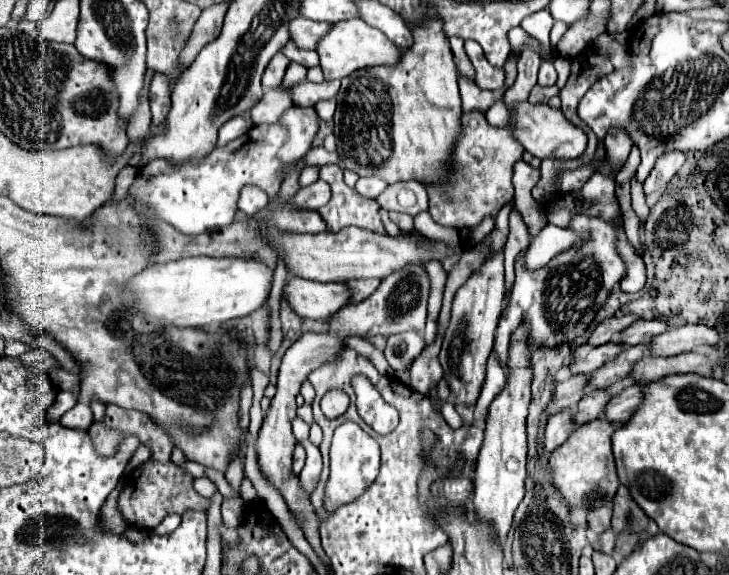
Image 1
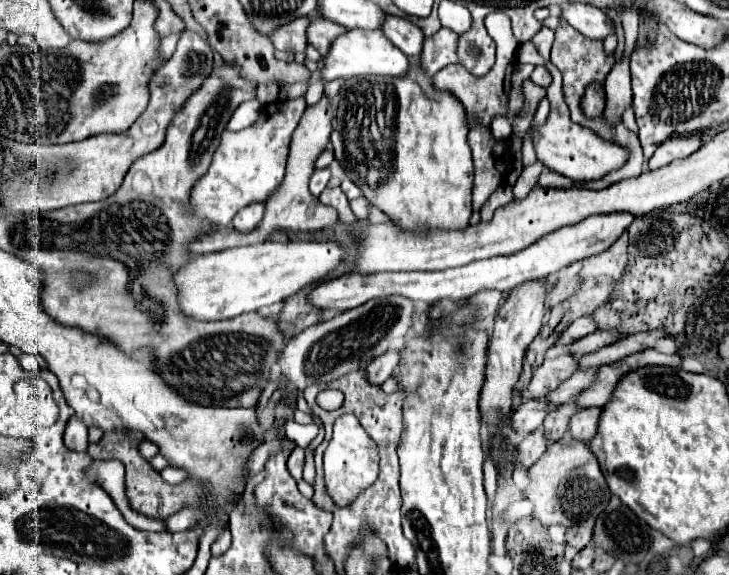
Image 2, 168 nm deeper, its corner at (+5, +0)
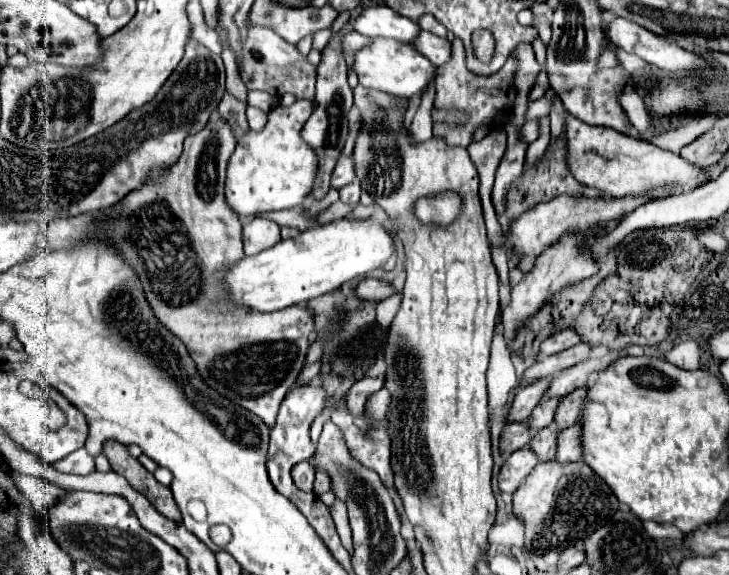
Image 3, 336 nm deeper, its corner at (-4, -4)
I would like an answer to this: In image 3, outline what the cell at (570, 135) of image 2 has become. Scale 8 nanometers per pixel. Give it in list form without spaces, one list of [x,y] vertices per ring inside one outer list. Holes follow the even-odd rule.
[[[566,115],[566,167],[582,185],[592,189],[604,191],[612,197],[626,197],[626,195],[644,195],[652,189],[662,189],[672,185],[672,195],[690,191],[704,181],[702,171],[684,161],[680,155],[660,149],[644,139],[628,137],[608,127],[592,127],[586,125],[572,115]]]

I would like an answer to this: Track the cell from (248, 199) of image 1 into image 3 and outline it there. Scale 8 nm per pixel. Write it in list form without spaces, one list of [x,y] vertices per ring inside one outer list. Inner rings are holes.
[[[252,217],[244,223],[244,253],[254,255],[280,241],[280,227],[264,217]]]

